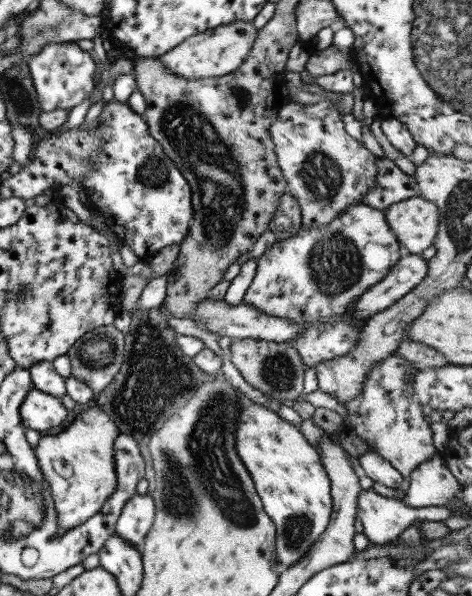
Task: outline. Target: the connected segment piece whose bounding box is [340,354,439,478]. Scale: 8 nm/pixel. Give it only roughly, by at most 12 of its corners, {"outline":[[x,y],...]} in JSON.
{"outline":[[411,364],[373,366],[343,404],[369,451],[408,478],[439,450]]}

